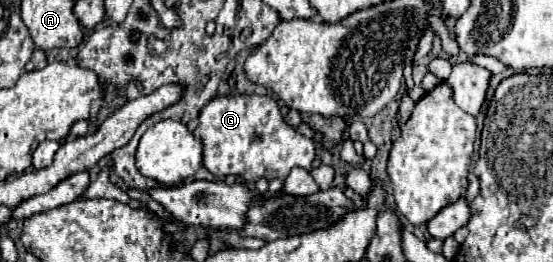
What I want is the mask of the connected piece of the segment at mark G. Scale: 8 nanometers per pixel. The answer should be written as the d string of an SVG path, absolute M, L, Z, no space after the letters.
M228 94L212 98L198 116L194 136L204 144L204 168L224 180L228 174L248 184L260 178L286 180L292 168L312 170L316 158L314 140L302 136L294 126L286 124L276 100L258 94Z

